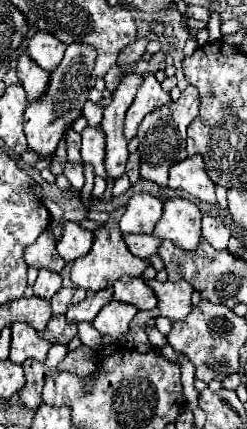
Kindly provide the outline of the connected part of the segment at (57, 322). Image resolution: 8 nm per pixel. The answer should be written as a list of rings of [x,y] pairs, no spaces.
[[[53,316],[49,320],[49,328],[45,328],[45,332],[37,332],[41,338],[49,340],[51,344],[69,344],[71,338],[77,334],[77,324],[69,324],[67,318],[61,316]]]

